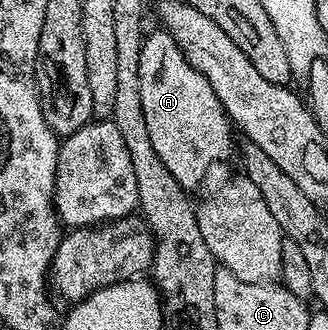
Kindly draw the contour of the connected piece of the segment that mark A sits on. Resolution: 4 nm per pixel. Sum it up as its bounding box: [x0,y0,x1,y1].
[139,29,233,189]

